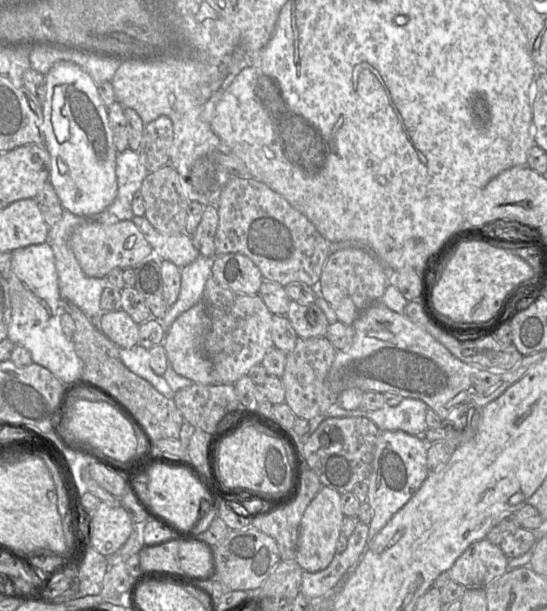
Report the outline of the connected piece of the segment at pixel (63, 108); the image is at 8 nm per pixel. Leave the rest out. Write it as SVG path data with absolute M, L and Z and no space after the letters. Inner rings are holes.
M65 61L56 63L46 74L46 98L42 105L42 114L43 145L51 158L49 182L65 210L82 217L96 217L112 204L118 190L118 151L113 141L108 109L99 95L97 84L76 64ZM58 159L62 159L67 166L66 173L59 172Z

